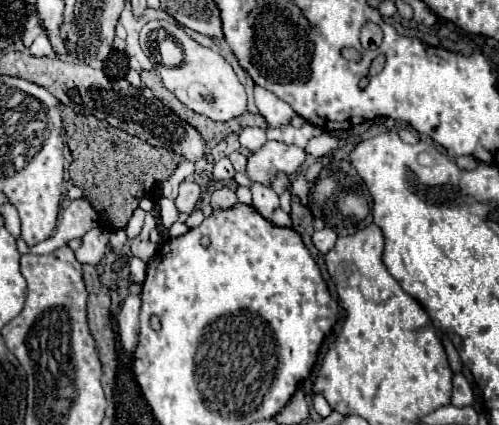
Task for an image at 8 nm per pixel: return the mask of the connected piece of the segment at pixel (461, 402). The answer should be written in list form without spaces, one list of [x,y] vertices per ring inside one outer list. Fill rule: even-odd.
[[[455,374],[453,378],[453,400],[451,404],[453,406],[473,406],[475,402],[475,396],[473,396],[473,390],[471,390],[471,384],[465,380],[463,374]]]

